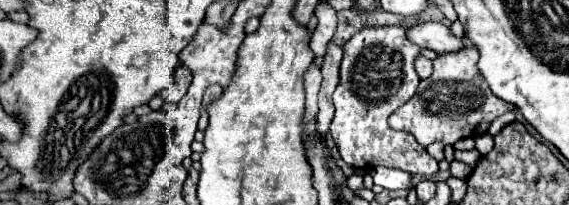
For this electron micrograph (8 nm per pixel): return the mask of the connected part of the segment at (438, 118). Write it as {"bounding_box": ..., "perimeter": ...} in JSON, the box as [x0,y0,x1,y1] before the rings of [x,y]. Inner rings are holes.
{"bounding_box":[389,43,515,147],"perimeter":[[[467,43],[467,47],[461,51],[437,55],[433,61],[433,75],[421,81],[417,93],[389,117],[389,125],[393,129],[411,133],[423,147],[435,141],[453,145],[459,139],[487,133],[493,119],[507,111],[513,111],[515,107],[513,103],[505,103],[491,93],[477,69],[477,59],[479,51],[471,43]]]}

